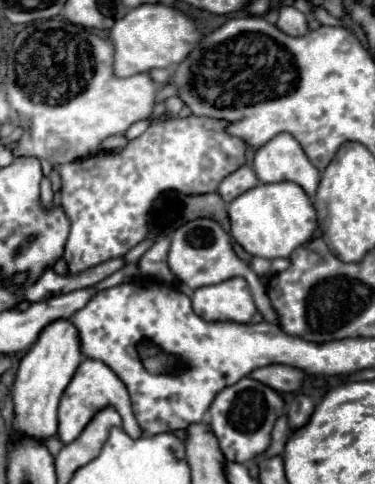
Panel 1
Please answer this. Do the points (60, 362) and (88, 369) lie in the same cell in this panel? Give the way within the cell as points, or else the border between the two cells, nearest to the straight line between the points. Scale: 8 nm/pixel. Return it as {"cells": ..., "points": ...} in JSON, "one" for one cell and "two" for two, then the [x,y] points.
{"cells":"two","points":[[57,435],[57,412],[62,393],[72,380],[78,365],[80,365],[85,356]]}

